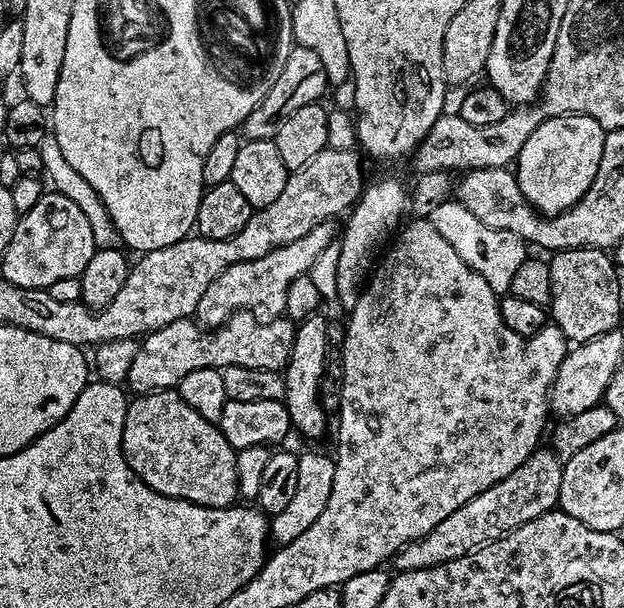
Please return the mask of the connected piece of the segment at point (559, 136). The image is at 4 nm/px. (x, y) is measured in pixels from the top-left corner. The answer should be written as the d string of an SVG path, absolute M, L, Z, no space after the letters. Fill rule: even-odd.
M573 114L553 116L536 126L516 161L518 185L527 202L550 216L571 208L596 178L606 134L607 129L602 128L596 118Z

